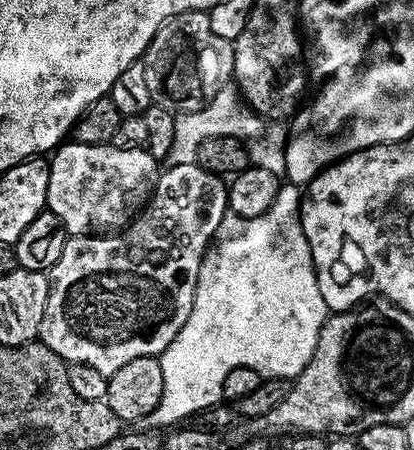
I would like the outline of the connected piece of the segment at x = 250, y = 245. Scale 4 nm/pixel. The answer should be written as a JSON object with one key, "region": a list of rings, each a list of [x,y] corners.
{"region":[[[284,183],[281,184],[278,195],[274,199],[270,211],[266,211],[266,215],[258,215],[254,219],[246,219],[231,211],[225,213],[222,223],[216,232],[215,240],[208,246],[208,254],[202,259],[202,267],[198,271],[198,283],[194,291],[194,307],[190,307],[190,319],[186,319],[186,323],[182,323],[182,331],[178,331],[174,343],[170,343],[170,347],[166,347],[166,351],[159,356],[164,386],[162,387],[162,399],[158,403],[158,407],[154,407],[154,411],[150,411],[150,415],[146,419],[146,425],[149,430],[156,431],[159,425],[175,426],[177,423],[183,422],[180,421],[183,417],[192,417],[195,413],[196,416],[203,414],[204,410],[221,404],[224,395],[222,383],[225,381],[227,373],[234,371],[234,367],[250,367],[251,370],[258,371],[261,378],[265,380],[289,380],[295,379],[304,370],[306,363],[310,363],[310,359],[314,355],[314,347],[318,343],[318,335],[322,331],[324,322],[328,320],[330,311],[322,299],[322,291],[318,291],[316,270],[312,268],[310,243],[306,243],[306,235],[302,231],[302,223],[300,222],[301,196],[301,190],[297,186],[291,183]]]}

